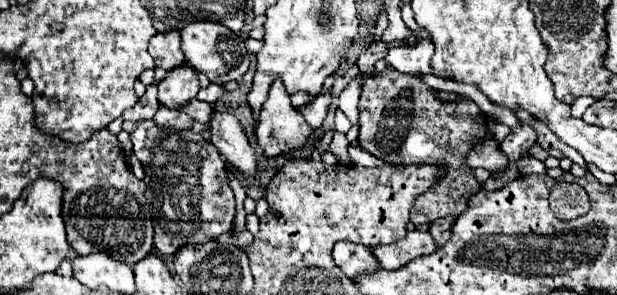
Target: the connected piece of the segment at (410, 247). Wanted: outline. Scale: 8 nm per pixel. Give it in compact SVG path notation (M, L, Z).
M416 229L408 231L406 237L402 237L398 243L372 247L372 255L382 269L398 269L408 261L432 251L436 251L436 243L432 241L430 233L422 233Z

